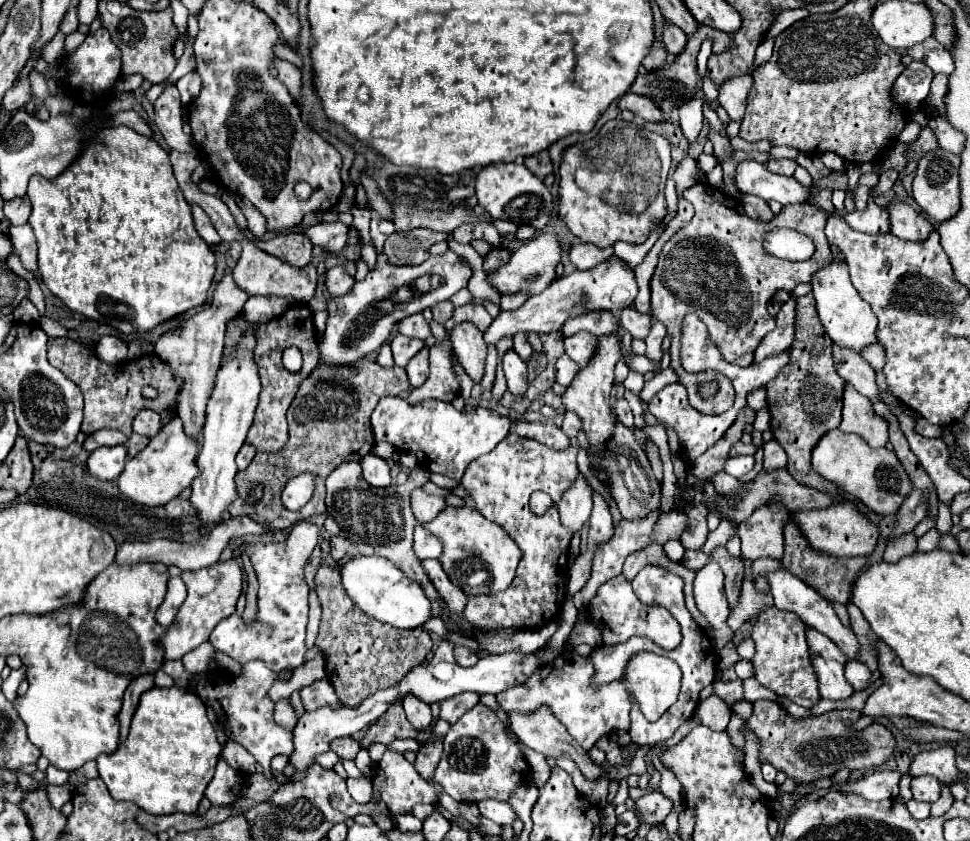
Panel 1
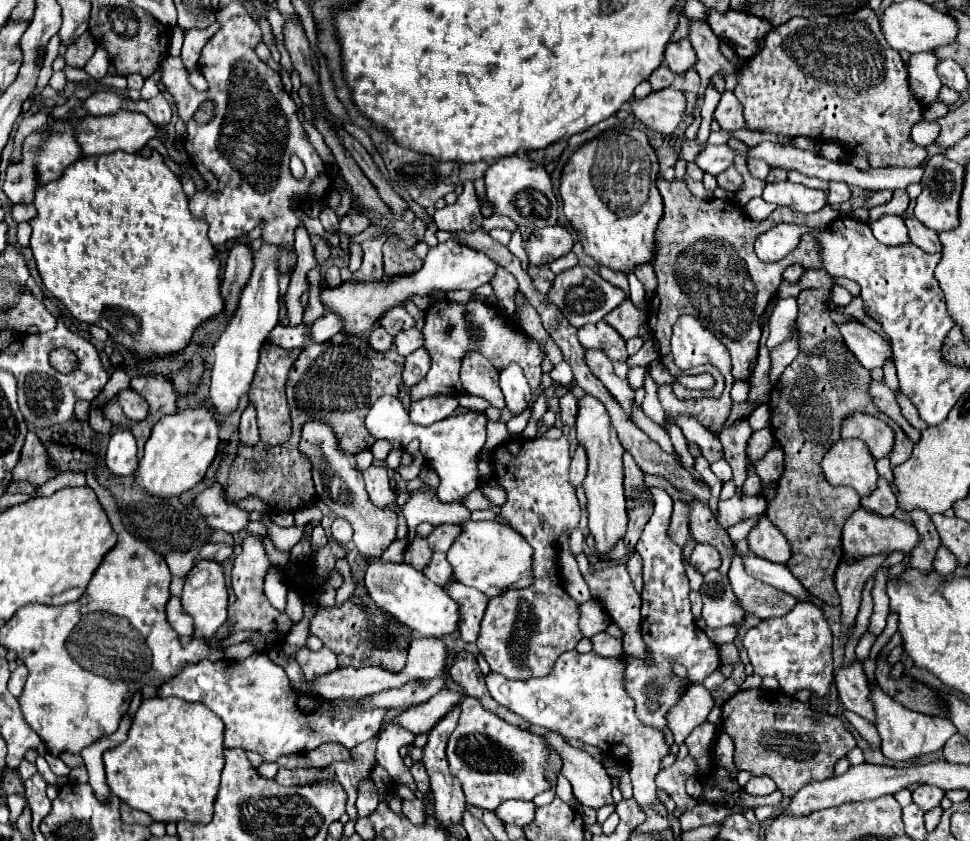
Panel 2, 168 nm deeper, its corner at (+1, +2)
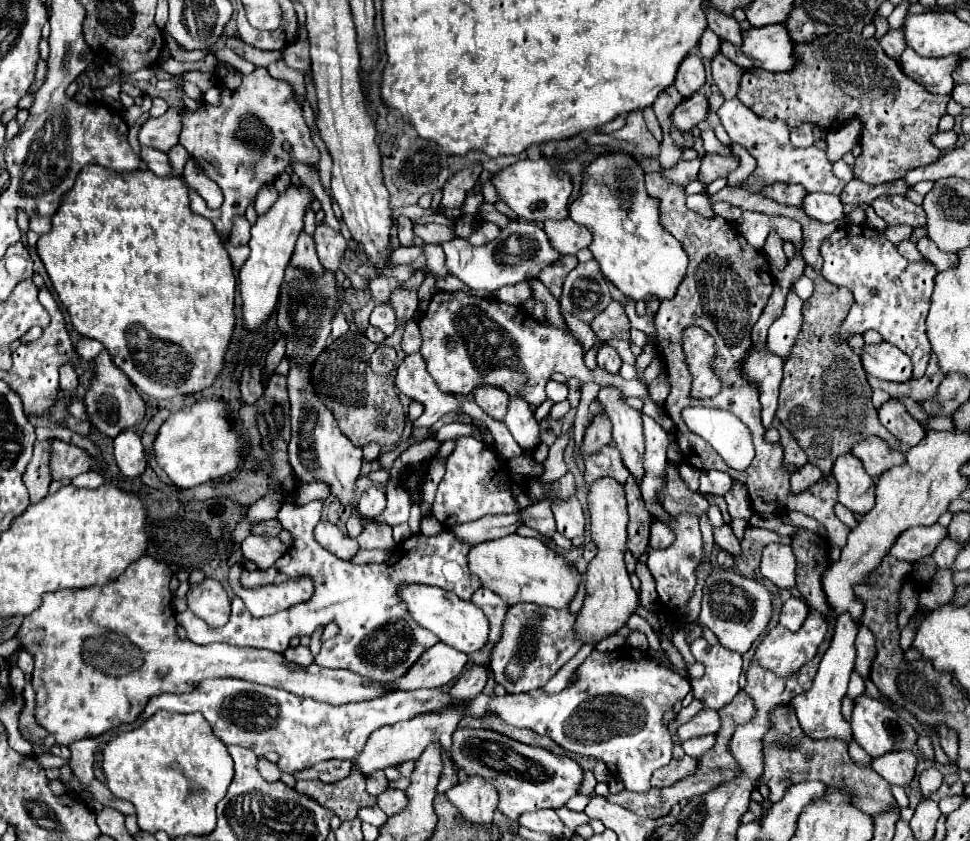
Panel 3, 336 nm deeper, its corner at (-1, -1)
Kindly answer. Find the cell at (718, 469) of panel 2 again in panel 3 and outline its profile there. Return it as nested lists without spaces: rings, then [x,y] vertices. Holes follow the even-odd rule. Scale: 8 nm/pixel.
[[[710,469],[710,471],[702,471],[702,477],[700,477],[700,493],[712,493],[712,495],[726,495],[728,491],[732,489],[732,477],[724,471],[716,471],[716,469]]]

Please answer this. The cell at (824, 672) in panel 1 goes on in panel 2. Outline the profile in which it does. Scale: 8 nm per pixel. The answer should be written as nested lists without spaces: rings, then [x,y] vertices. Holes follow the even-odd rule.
[[[854,662],[852,666],[842,666],[836,672],[836,688],[846,710],[856,712],[864,720],[876,724],[876,712],[870,700],[868,680],[860,662]]]

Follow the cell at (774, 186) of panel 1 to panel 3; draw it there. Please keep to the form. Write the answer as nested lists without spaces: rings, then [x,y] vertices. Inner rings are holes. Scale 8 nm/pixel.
[[[808,193],[802,199],[804,213],[812,219],[818,221],[840,221],[844,215],[844,205],[836,195],[828,195],[828,193]]]

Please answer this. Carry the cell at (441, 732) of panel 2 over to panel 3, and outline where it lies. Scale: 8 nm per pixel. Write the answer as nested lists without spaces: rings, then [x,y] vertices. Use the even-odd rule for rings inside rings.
[[[442,749],[442,763],[444,763],[444,769],[442,769],[442,775],[440,775],[440,781],[438,781],[438,793],[444,795],[450,787],[458,785],[458,771],[452,763],[452,759],[448,757],[448,753]]]

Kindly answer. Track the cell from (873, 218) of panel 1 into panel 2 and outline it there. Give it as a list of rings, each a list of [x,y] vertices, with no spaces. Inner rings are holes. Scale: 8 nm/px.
[[[882,216],[876,222],[870,222],[870,228],[878,242],[886,246],[902,246],[908,244],[908,228],[900,216]]]

